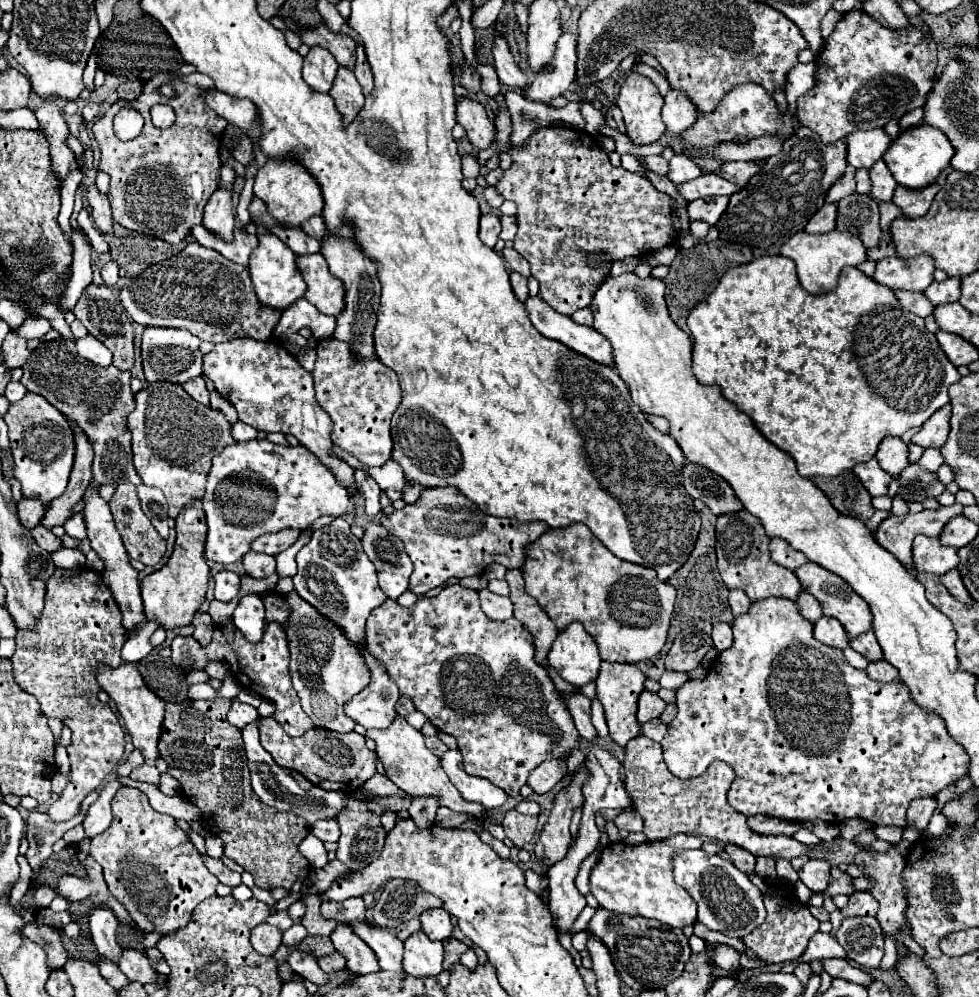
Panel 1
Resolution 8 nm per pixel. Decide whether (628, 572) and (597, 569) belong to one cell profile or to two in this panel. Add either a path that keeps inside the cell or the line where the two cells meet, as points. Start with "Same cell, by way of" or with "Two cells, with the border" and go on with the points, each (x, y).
Same cell, by way of (613, 574)

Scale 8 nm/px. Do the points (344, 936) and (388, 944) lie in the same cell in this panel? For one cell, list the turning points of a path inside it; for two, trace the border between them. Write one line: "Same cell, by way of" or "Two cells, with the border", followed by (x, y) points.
Two cells, with the border (350, 924), (356, 935), (372, 949), (373, 954), (376, 954), (381, 970)

